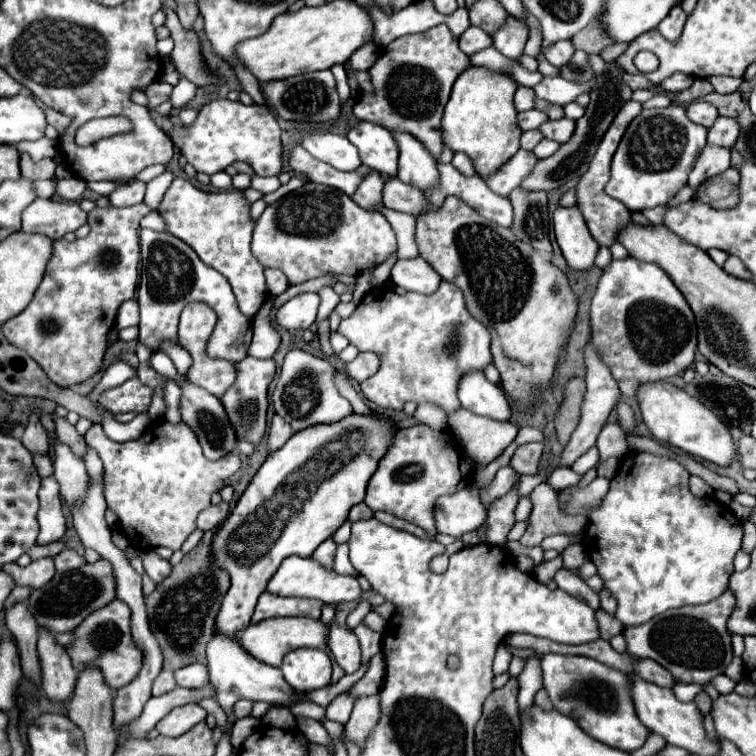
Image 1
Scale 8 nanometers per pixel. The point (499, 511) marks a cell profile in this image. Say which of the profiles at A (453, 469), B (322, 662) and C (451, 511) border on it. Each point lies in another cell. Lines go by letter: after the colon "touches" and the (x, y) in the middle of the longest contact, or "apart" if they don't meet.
A: apart
B: apart
C: touches (487, 514)

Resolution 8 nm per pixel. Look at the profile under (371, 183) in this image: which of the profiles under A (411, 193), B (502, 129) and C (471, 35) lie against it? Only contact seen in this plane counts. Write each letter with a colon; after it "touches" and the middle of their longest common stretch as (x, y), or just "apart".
A: touches (382, 190)
B: apart
C: apart

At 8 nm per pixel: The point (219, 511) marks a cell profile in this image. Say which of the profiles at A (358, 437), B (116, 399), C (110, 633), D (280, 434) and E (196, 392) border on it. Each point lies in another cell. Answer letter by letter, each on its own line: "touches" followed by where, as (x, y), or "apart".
A: touches (222, 522)
B: apart
C: apart
D: apart
E: apart

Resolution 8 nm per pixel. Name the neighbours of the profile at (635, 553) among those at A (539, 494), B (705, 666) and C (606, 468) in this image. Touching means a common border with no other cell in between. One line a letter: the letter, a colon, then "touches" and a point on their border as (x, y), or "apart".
A: touches (585, 527)
B: touches (676, 607)
C: touches (617, 470)

